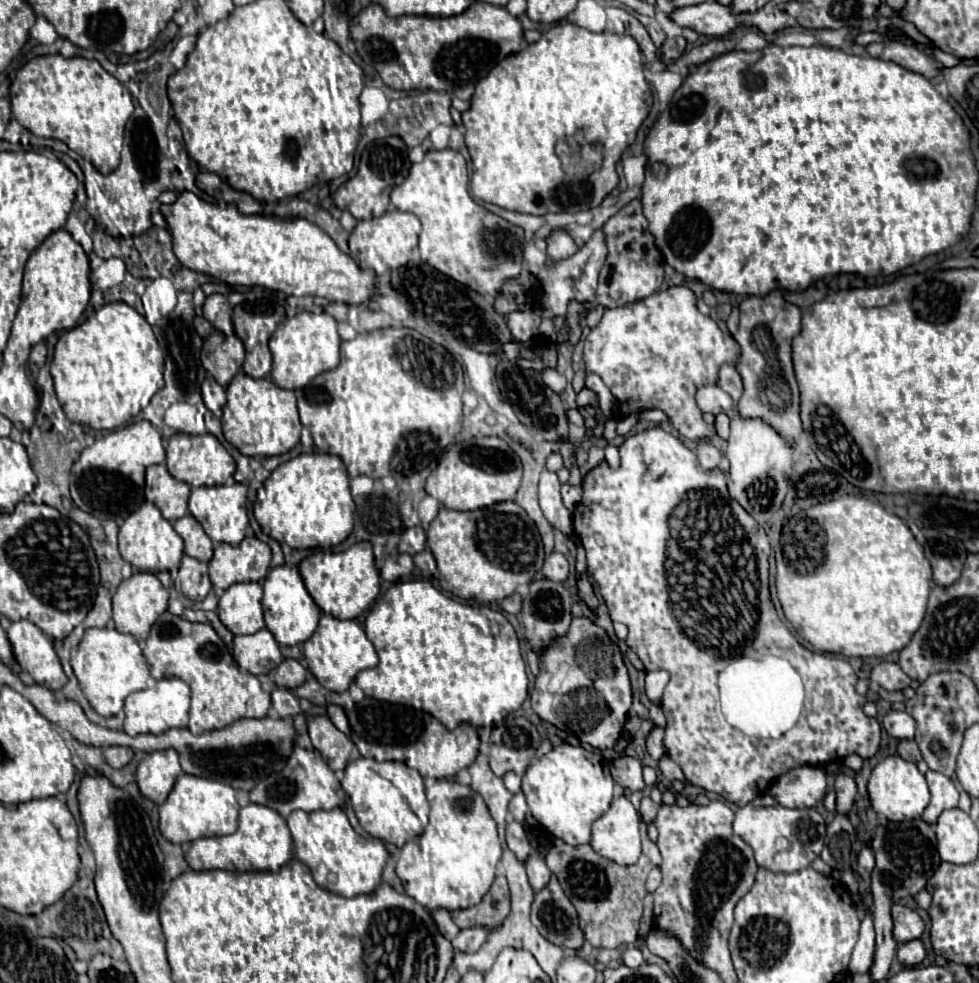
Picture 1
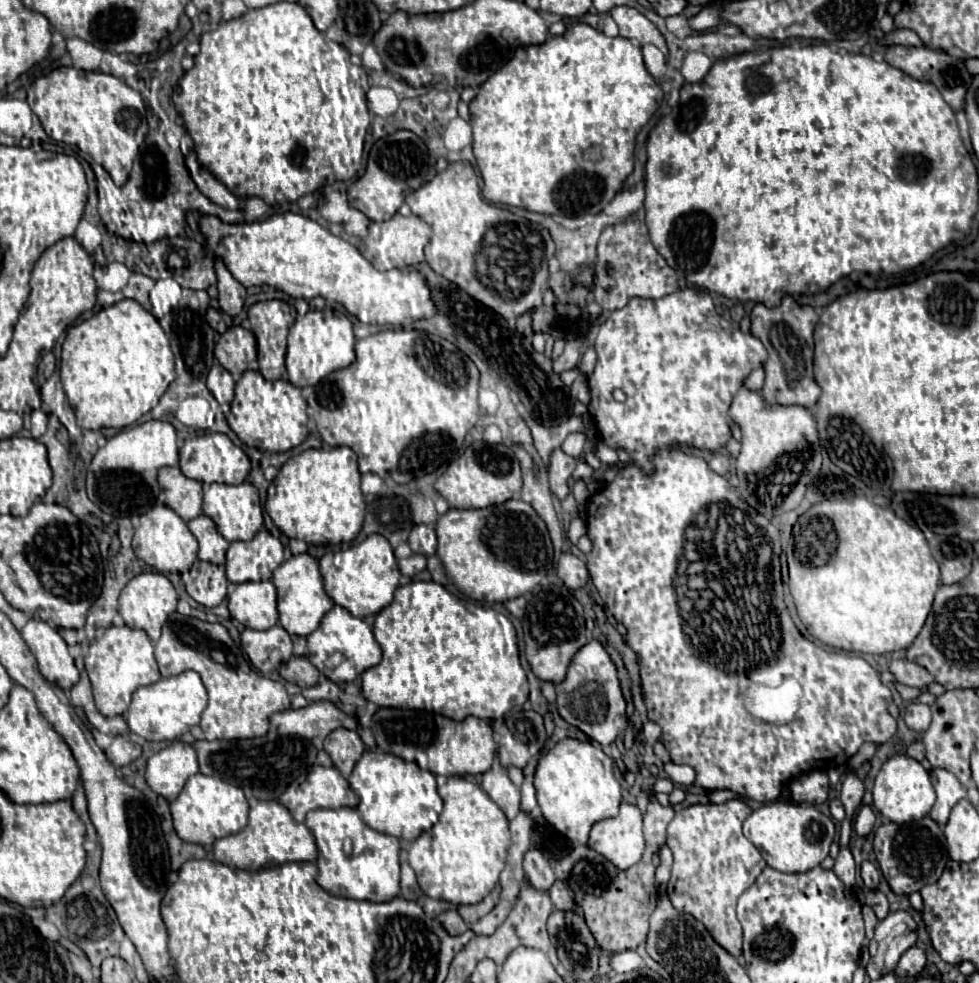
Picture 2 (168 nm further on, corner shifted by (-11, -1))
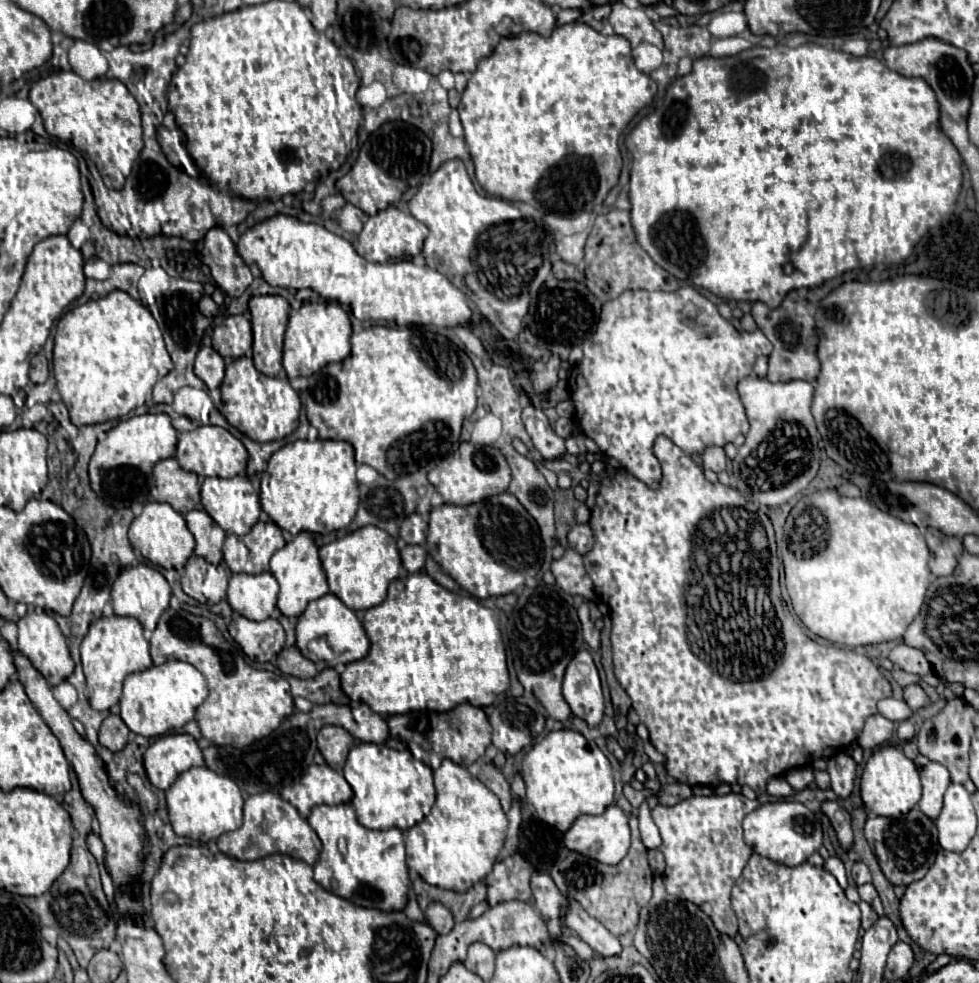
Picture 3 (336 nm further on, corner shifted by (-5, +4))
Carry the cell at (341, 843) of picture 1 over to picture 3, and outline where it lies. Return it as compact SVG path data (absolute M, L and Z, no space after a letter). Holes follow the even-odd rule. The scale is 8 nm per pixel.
M351 804L315 806L307 820L323 842L319 862L315 864L315 880L325 890L363 908L385 912L405 908L411 880L405 864L405 840L401 830L369 830L361 826Z

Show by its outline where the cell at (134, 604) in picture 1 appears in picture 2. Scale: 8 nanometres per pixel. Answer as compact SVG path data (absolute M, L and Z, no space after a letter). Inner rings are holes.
M141 573L133 577L119 597L119 613L125 619L125 625L145 631L151 643L157 643L161 627L167 621L167 617L175 611L175 607L177 607L177 591L163 573Z

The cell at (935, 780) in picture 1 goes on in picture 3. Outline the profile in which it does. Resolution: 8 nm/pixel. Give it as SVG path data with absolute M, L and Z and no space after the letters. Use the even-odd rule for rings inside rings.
M927 762L919 770L919 774L921 774L921 786L923 786L919 808L925 816L935 820L943 806L943 794L947 790L947 786L951 784L949 772L939 762Z

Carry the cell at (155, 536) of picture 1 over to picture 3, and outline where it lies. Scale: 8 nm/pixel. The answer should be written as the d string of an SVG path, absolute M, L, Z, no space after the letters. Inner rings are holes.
M149 502L143 506L143 512L133 520L129 528L129 542L147 560L151 560L155 566L161 566L165 570L171 568L181 570L195 548L195 540L185 524L185 518L179 512L175 512L169 504L163 502Z

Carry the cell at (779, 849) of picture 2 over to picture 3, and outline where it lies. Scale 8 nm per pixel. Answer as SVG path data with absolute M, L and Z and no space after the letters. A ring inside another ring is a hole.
M777 800L763 804L761 808L745 816L743 830L745 830L745 842L749 848L753 848L753 852L785 866L803 864L823 844L823 830L815 814L807 810L801 802L791 802L791 800Z

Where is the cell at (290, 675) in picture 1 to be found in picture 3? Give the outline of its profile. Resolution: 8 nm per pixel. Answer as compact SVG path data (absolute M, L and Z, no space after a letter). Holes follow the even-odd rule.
M295 646L281 650L281 654L277 656L277 668L283 674L297 676L297 678L313 678L317 674L315 662L307 660Z

